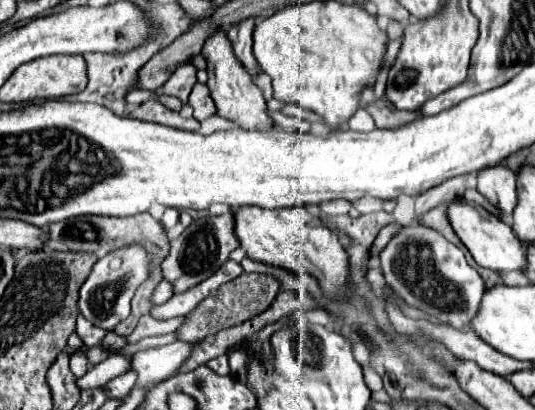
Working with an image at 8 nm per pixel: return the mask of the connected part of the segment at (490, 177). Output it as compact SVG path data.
M497 164L491 168L479 170L477 176L477 190L497 208L503 210L505 216L511 216L511 210L517 204L515 192L515 172L507 166Z

